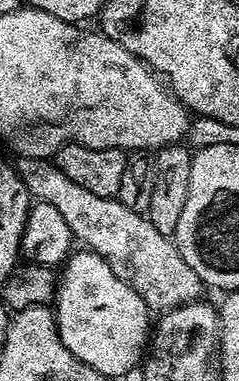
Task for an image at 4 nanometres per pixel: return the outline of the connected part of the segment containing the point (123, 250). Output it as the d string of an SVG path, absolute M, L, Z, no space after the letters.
M48 159L21 160L18 172L24 181L24 186L28 188L29 198L42 203L50 203L50 207L55 207L62 215L62 219L66 219L73 238L79 244L81 241L84 244L81 246L85 250L104 257L106 263L110 263L113 269L120 274L120 278L132 285L134 291L138 291L138 295L142 295L149 310L163 311L179 305L189 305L191 301L201 300L203 293L200 292L205 292L206 289L204 282L190 267L190 263L186 263L180 257L180 252L176 250L175 240L162 235L162 231L158 231L158 227L154 227L148 222L145 214L130 211L130 207L126 207L118 199L94 195L91 191L86 191L86 187L81 187L78 183L70 183L70 179L66 179L66 175L62 175L62 171L58 171L58 167Z

